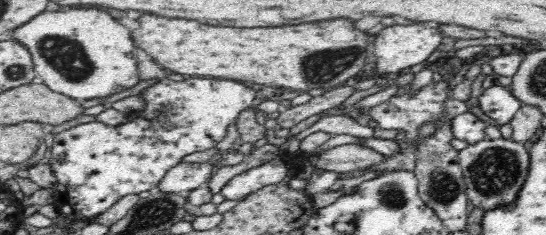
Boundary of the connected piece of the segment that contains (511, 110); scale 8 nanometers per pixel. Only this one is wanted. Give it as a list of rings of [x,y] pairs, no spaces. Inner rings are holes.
[[[500,84],[484,89],[481,95],[477,97],[477,103],[481,111],[500,126],[510,123],[522,105],[518,99],[513,97],[508,88]]]

